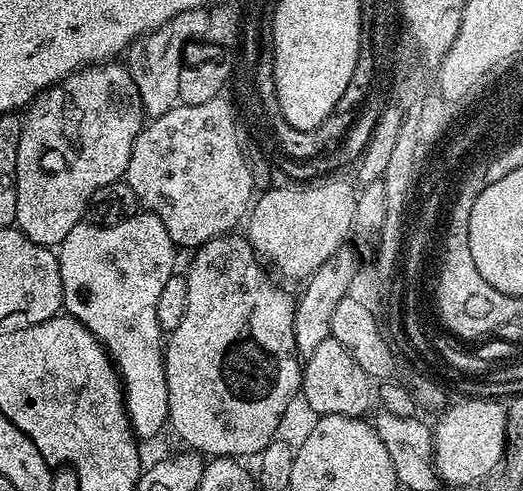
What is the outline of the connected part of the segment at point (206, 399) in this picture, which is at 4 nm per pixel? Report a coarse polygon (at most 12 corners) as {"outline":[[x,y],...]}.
{"outline":[[242,233],[198,247],[170,429],[258,456],[303,381],[296,299]]}

